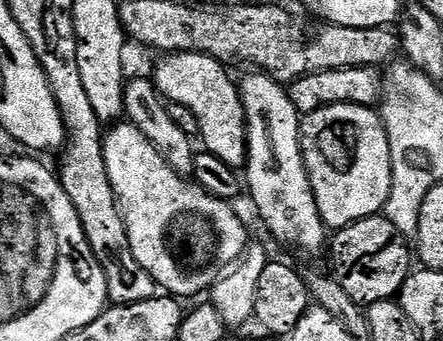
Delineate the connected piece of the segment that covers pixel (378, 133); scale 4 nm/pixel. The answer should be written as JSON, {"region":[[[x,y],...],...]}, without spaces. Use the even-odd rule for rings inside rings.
{"region":[[[337,104],[302,120],[302,157],[327,229],[337,230],[379,215],[392,190],[392,162],[386,128],[374,108]]]}

